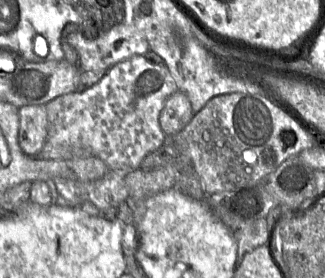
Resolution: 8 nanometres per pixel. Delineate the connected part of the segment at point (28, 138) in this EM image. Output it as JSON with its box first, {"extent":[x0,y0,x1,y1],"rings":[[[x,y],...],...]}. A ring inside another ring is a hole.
{"extent":[18,106,48,157],"rings":[[[23,106],[18,111],[18,143],[30,157],[40,156],[48,136],[48,114],[45,106]]]}

